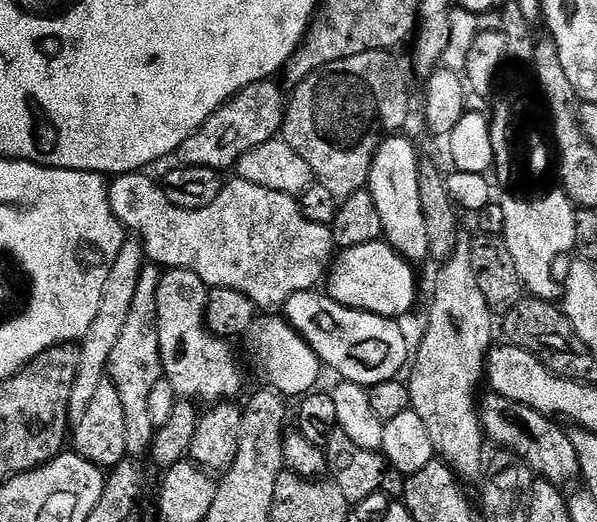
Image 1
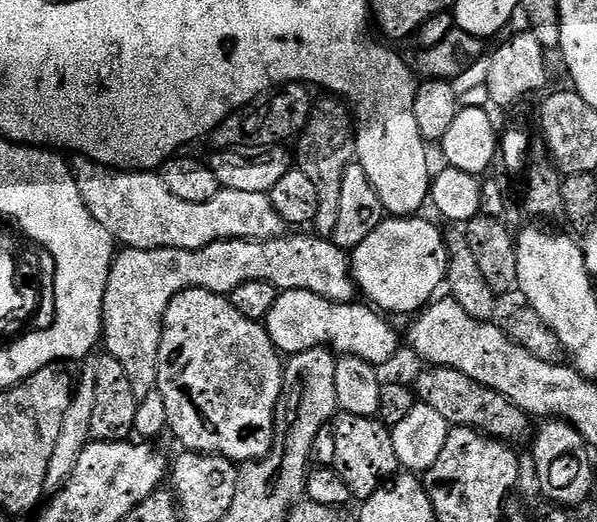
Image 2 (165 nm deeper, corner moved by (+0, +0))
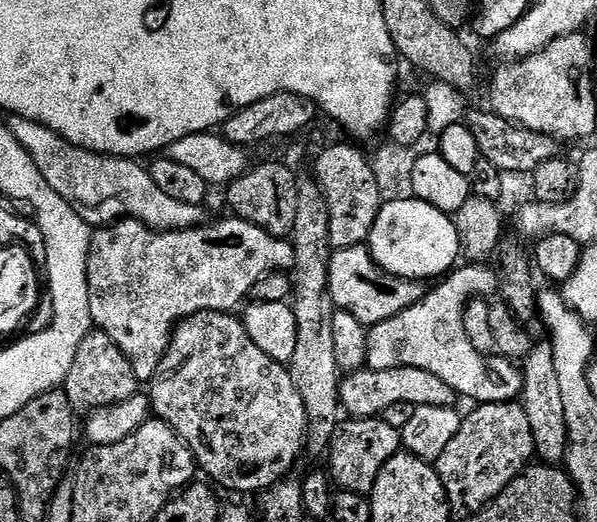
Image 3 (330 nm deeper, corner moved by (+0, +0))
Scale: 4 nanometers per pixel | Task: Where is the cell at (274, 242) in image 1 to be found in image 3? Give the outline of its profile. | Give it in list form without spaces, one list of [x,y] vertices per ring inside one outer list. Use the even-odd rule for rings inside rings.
[[[43,126],[35,131],[34,159],[38,170],[49,186],[66,203],[71,204],[89,225],[107,226],[127,218],[140,220],[156,232],[180,232],[183,228],[198,228],[205,223],[205,209],[201,205],[174,202],[170,194],[162,194],[162,190],[154,186],[154,178],[143,163],[132,158],[103,156],[100,152],[78,148]]]

